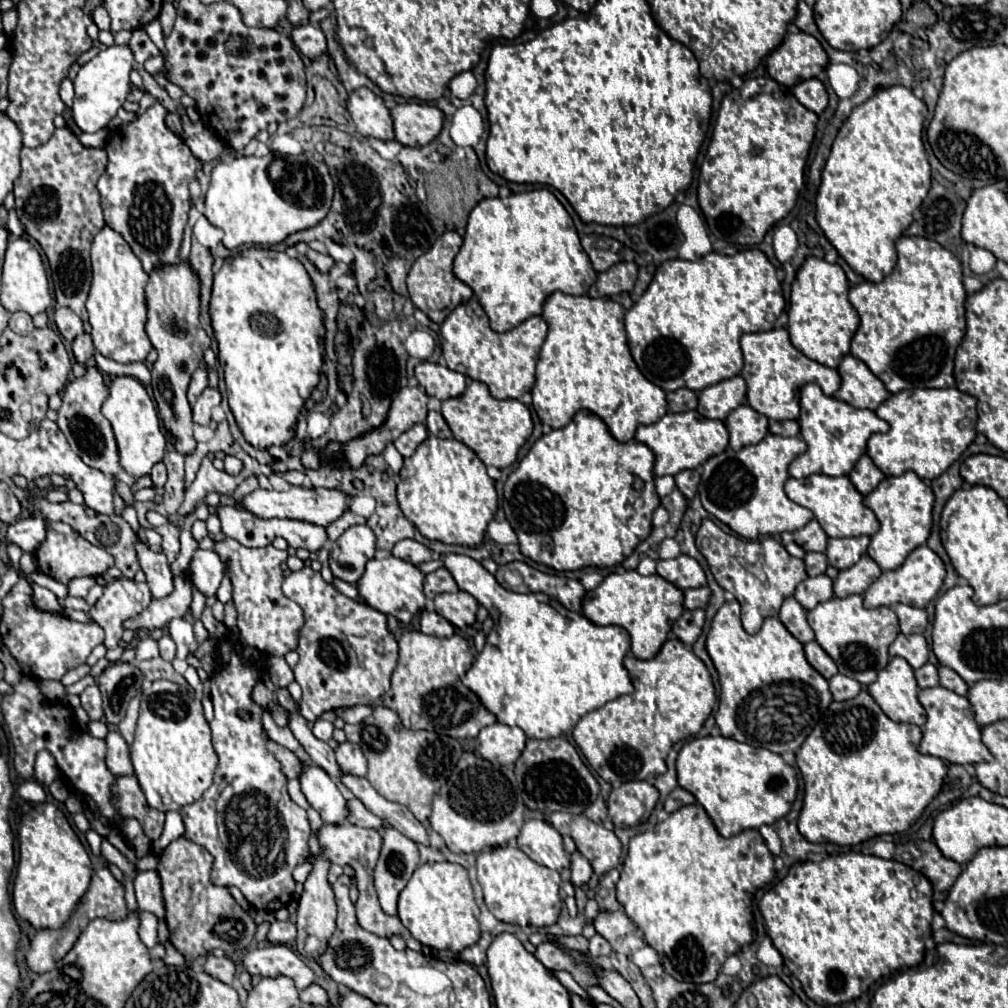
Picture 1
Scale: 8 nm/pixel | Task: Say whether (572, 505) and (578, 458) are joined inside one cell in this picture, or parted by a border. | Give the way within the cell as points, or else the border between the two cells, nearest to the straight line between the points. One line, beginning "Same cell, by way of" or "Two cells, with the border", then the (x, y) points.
Same cell, by way of (573, 489)

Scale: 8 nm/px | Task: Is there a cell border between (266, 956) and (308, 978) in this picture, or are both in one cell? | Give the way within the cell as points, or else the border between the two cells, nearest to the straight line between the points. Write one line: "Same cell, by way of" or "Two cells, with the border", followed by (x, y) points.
Same cell, by way of (297, 962)

